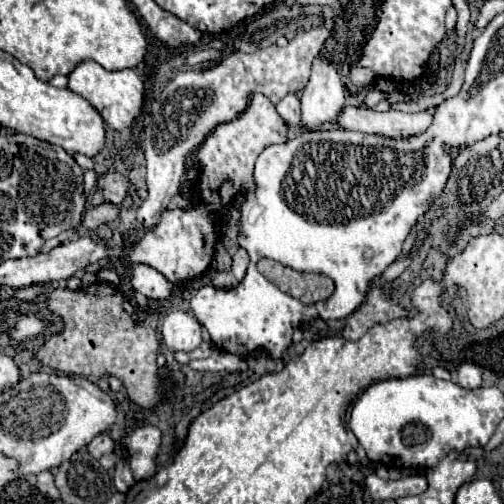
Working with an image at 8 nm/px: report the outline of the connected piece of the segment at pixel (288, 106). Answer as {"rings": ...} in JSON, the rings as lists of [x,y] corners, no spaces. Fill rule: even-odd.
{"rings":[[[287,95],[285,99],[281,99],[277,103],[277,113],[283,117],[283,121],[289,125],[289,127],[297,127],[299,125],[299,97],[297,95]]]}

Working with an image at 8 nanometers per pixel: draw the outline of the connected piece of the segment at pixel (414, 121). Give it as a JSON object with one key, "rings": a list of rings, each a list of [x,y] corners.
{"rings":[[[347,107],[337,117],[339,127],[361,131],[367,135],[385,135],[385,137],[411,137],[421,135],[433,123],[433,115],[423,113],[399,113],[385,111],[377,113],[367,107]]]}

